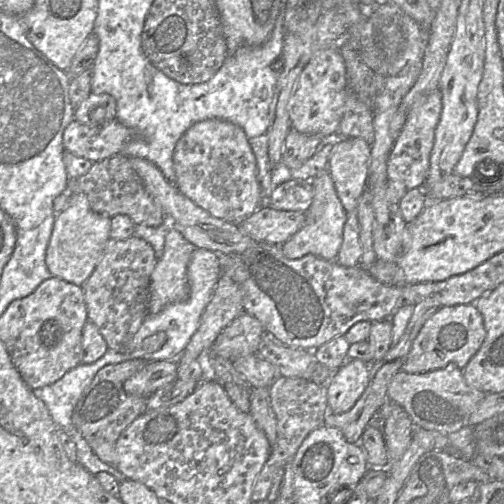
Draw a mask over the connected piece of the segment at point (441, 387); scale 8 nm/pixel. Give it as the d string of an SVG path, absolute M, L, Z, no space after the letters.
M454 363L419 374L402 370L392 377L387 387L387 400L398 404L410 417L415 428L437 431L444 435L468 425L468 419L486 393L468 386L463 370Z

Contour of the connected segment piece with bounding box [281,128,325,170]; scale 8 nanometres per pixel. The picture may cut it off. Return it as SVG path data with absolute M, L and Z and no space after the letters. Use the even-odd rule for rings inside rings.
M291 128L284 141L281 162L290 170L298 169L315 154L323 140L319 135L303 134Z

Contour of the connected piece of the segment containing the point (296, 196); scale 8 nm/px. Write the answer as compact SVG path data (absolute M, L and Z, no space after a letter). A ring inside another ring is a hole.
M290 179L277 186L268 197L269 206L276 210L306 212L314 196L310 181Z

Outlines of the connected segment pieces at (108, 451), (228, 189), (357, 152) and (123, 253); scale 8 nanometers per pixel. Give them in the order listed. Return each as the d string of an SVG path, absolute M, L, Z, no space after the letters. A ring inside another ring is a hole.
M130 359L102 368L84 390L72 415L73 427L82 435L97 457L114 467L117 460L116 443L119 436L140 414L147 410L147 398L127 394L123 385L147 362L149 361L144 359Z
M220 119L195 123L178 140L173 165L179 191L213 217L238 223L261 205L256 158L244 130L236 124Z
M343 137L334 140L327 171L346 213L356 210L367 186L370 147L362 138Z
M135 235L124 240L110 238L96 268L82 285L88 321L97 327L108 349L133 351L133 337L148 313L150 277L156 263L154 249L144 239Z

